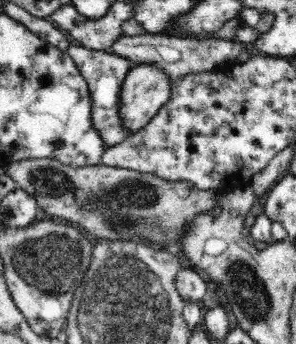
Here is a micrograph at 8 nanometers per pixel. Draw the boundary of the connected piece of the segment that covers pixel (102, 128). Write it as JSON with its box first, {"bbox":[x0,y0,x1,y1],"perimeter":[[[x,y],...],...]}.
{"bbox":[66,45,133,147],"perimeter":[[[69,45],[66,51],[72,56],[83,78],[88,82],[92,101],[92,121],[102,140],[111,147],[121,144],[131,132],[124,126],[121,115],[118,113],[120,92],[125,74],[131,70],[133,62],[107,50],[93,50],[85,46]]]}

